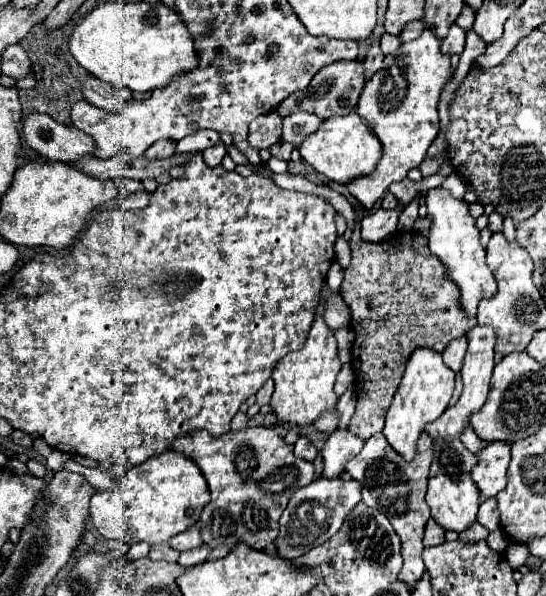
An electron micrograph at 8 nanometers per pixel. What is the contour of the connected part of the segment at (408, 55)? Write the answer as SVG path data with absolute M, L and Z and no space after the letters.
M425 29L421 37L399 45L395 53L387 55L381 69L365 83L357 103L357 113L371 125L383 143L383 157L375 171L347 185L363 207L371 209L393 181L405 179L407 171L419 167L425 159L427 147L439 131L439 93L449 81L451 73L451 57L439 51L439 39L431 29Z

